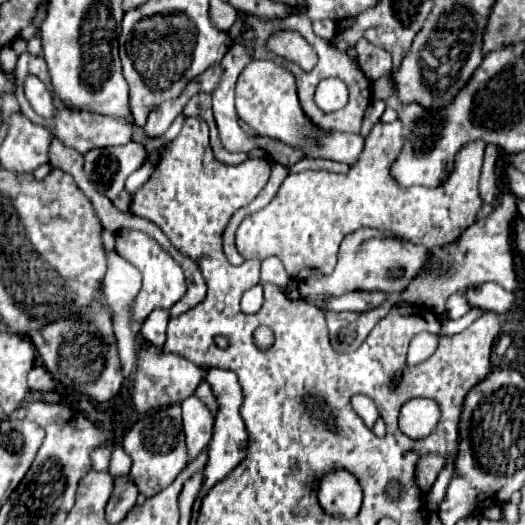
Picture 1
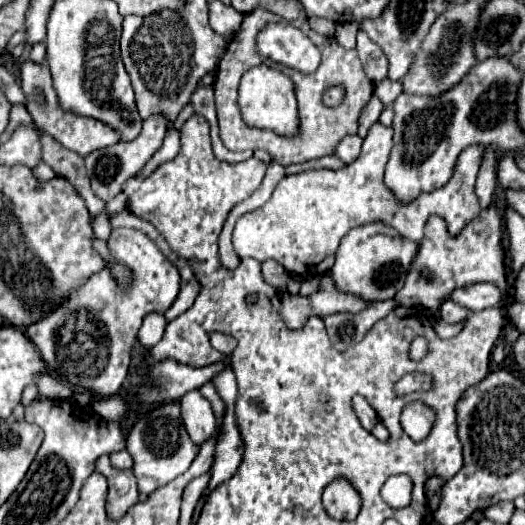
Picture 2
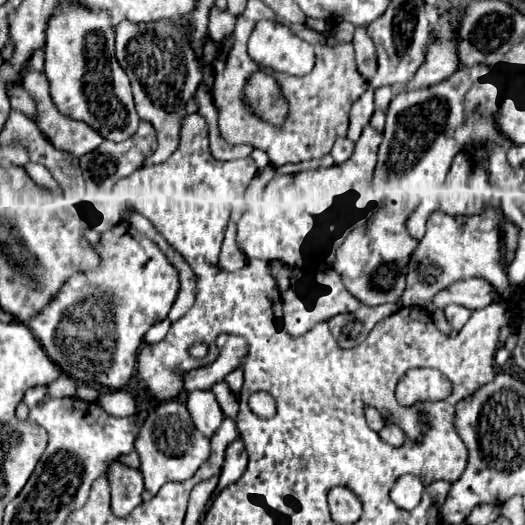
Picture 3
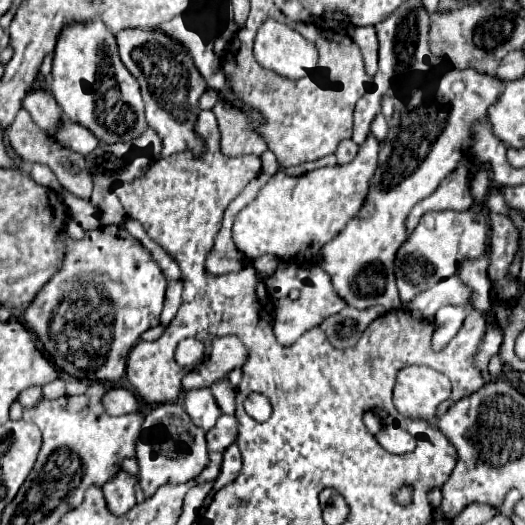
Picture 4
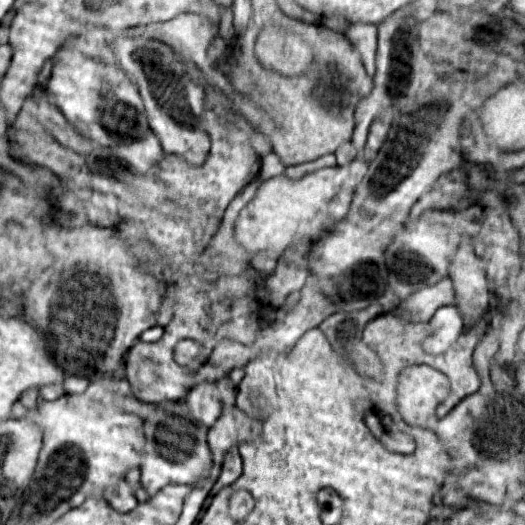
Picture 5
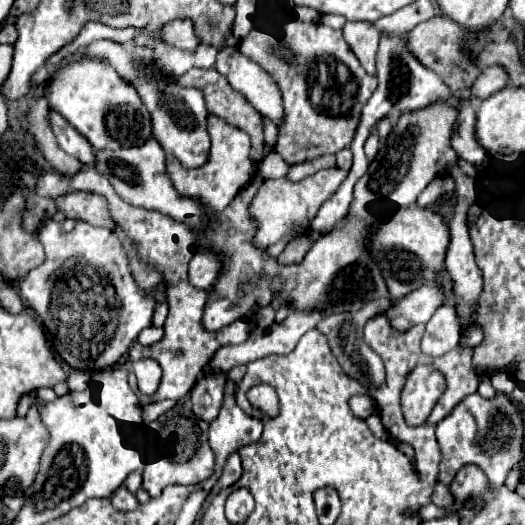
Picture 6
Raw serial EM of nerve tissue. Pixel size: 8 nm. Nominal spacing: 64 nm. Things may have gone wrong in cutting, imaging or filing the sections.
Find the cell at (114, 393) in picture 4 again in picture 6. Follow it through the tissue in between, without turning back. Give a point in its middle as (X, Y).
(151, 412)

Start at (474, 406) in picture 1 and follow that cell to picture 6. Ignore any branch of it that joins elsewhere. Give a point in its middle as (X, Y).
(495, 441)

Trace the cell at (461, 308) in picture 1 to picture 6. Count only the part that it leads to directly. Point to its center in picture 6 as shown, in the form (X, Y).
(443, 333)

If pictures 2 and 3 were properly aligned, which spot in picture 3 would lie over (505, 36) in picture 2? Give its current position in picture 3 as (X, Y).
(499, 36)

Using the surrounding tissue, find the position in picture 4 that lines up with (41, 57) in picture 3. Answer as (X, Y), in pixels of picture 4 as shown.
(47, 57)

